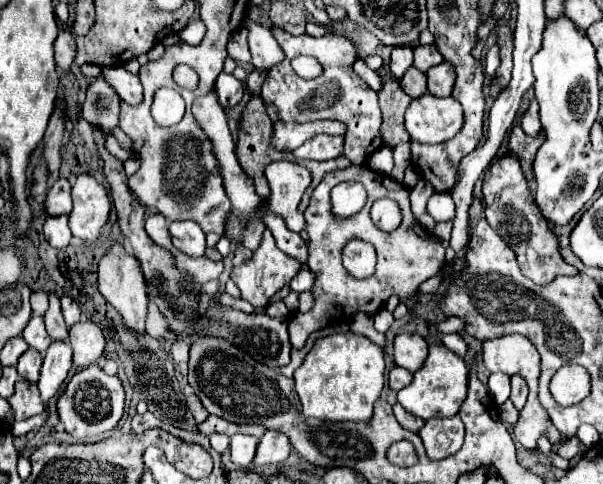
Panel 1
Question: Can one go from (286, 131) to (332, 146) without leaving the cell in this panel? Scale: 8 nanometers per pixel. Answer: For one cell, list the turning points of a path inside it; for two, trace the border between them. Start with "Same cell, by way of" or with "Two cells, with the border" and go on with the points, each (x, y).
Two cells, with the border (293, 152), (298, 147), (301, 147), (304, 143), (307, 143), (310, 139), (316, 138), (318, 135), (321, 134), (343, 137)

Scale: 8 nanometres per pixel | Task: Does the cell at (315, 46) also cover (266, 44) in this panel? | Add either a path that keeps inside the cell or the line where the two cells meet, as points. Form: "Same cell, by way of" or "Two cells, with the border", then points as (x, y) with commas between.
Two cells, with the border (269, 70), (283, 63), (285, 59), (284, 50), (280, 47), (275, 35), (272, 33), (272, 27)

